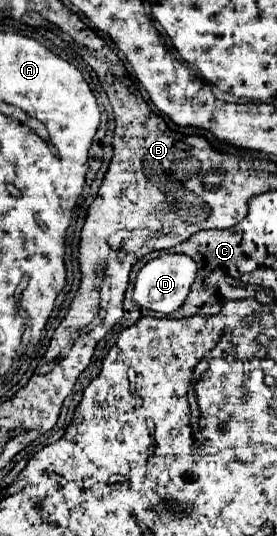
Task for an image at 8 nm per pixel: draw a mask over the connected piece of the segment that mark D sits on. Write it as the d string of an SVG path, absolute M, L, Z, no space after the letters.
M166 253L166 255L160 255L152 261L148 261L138 277L136 277L136 283L134 283L134 301L144 307L144 309L150 309L150 311L158 311L158 313L164 313L164 315L170 315L172 311L176 311L178 307L184 305L186 301L186 295L194 283L194 277L196 277L196 263L192 257L186 257L186 255L178 255L178 253Z

